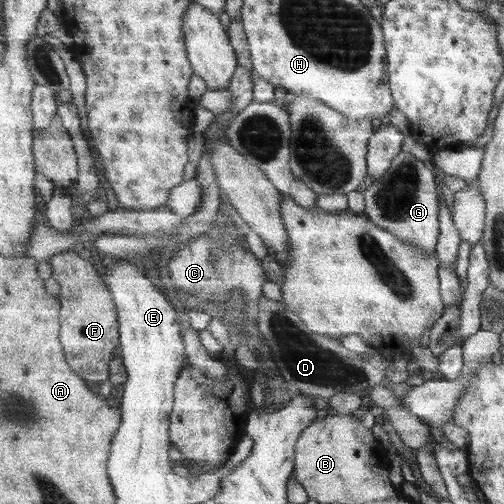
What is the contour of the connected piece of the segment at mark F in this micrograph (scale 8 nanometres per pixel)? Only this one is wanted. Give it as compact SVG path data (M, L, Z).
M65 251L50 258L52 278L60 285L59 299L62 302L62 329L60 337L66 359L74 371L86 379L90 385L96 386L105 380L110 380L110 362L119 355L120 322L118 321L118 306L106 286L103 276L97 274L91 261L81 258L74 251Z

